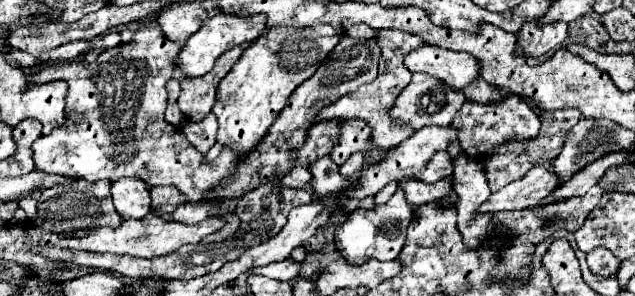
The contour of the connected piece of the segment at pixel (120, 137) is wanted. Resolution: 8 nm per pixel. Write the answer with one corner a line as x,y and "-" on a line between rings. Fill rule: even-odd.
142,29
136,31
128,43
120,43
118,47
100,53
94,63
48,65
42,71
30,75
28,85
44,85
54,79
62,79
70,87
66,97
66,125
60,125
50,135
42,135
32,143
36,167
44,173
56,173
56,175
60,173
72,179
86,179
86,181
98,181
98,179
118,181
124,177
140,177
150,187
172,185
188,197
188,203
180,205
174,211
172,217
176,221
194,225
212,217
220,201
202,201
204,191
210,191
222,179
226,179
240,159
226,147
215,160
204,163
202,153
196,147
192,147
190,141
186,141
180,127
174,127
164,121
166,83
174,73
174,59
178,53
180,53
180,45
168,41
160,29

